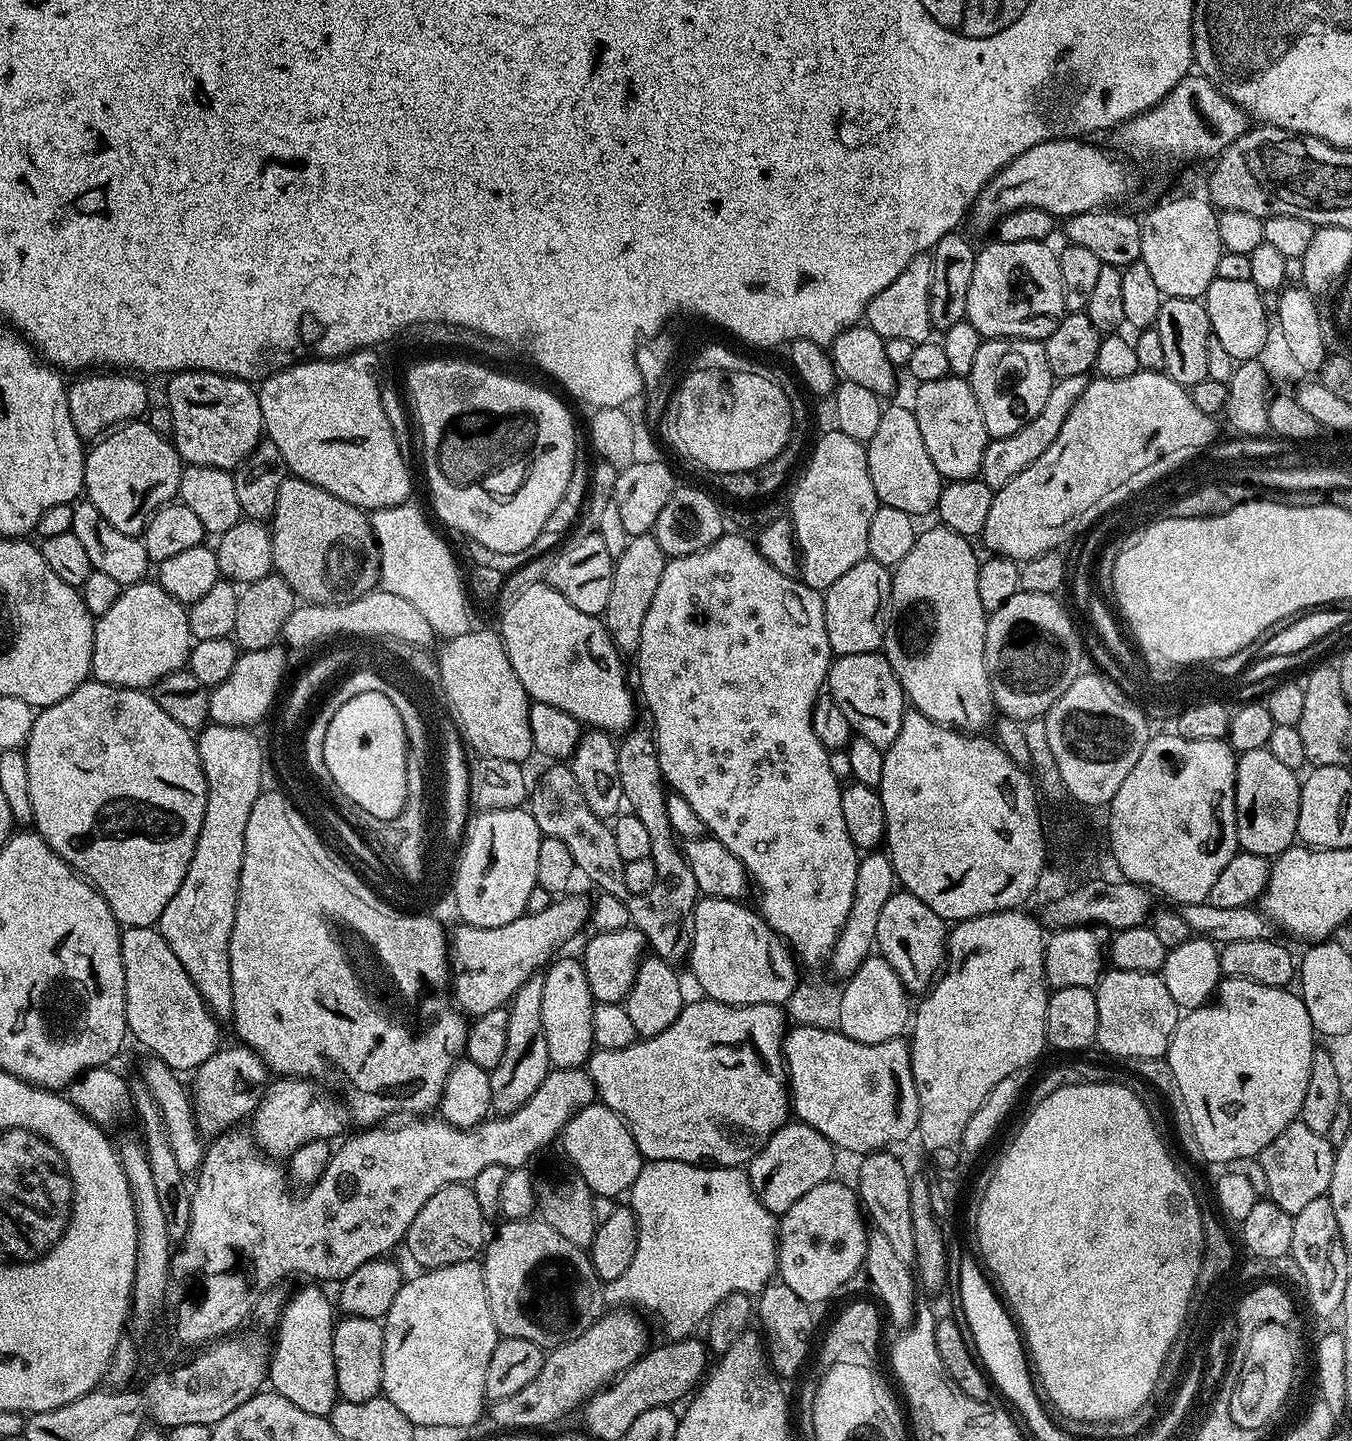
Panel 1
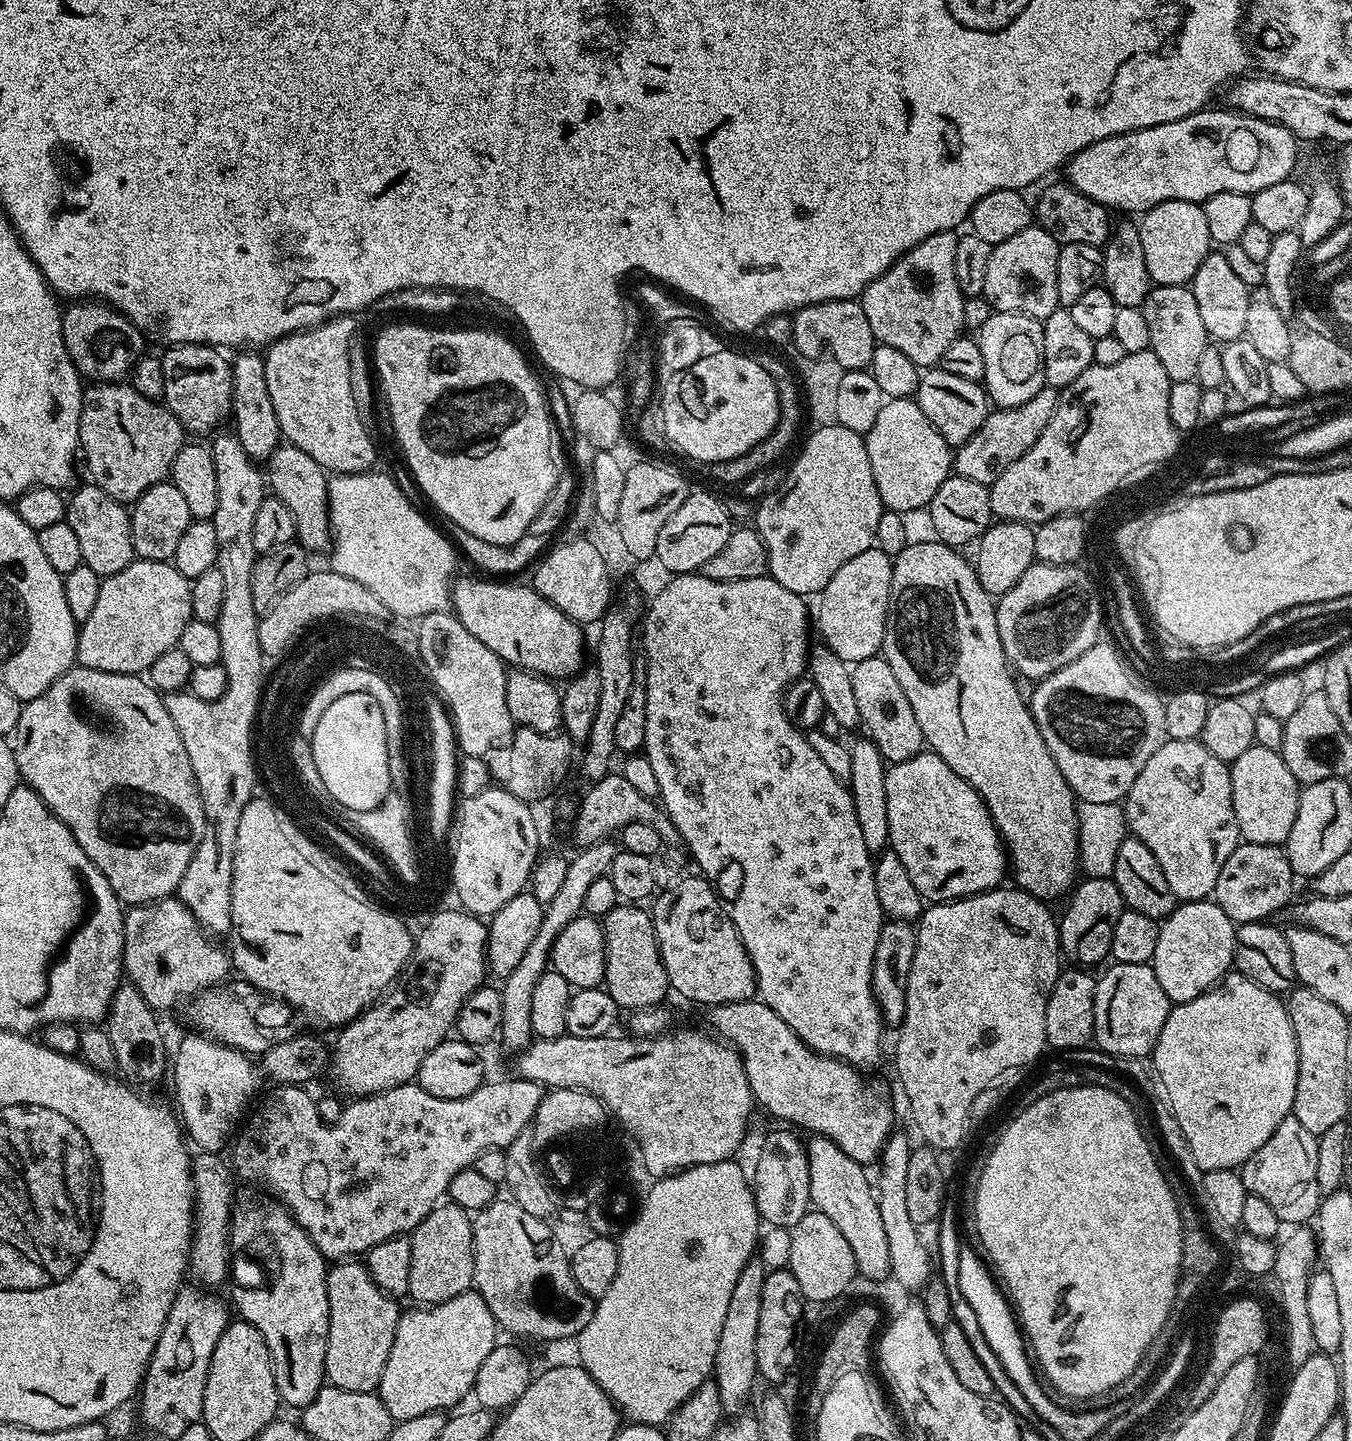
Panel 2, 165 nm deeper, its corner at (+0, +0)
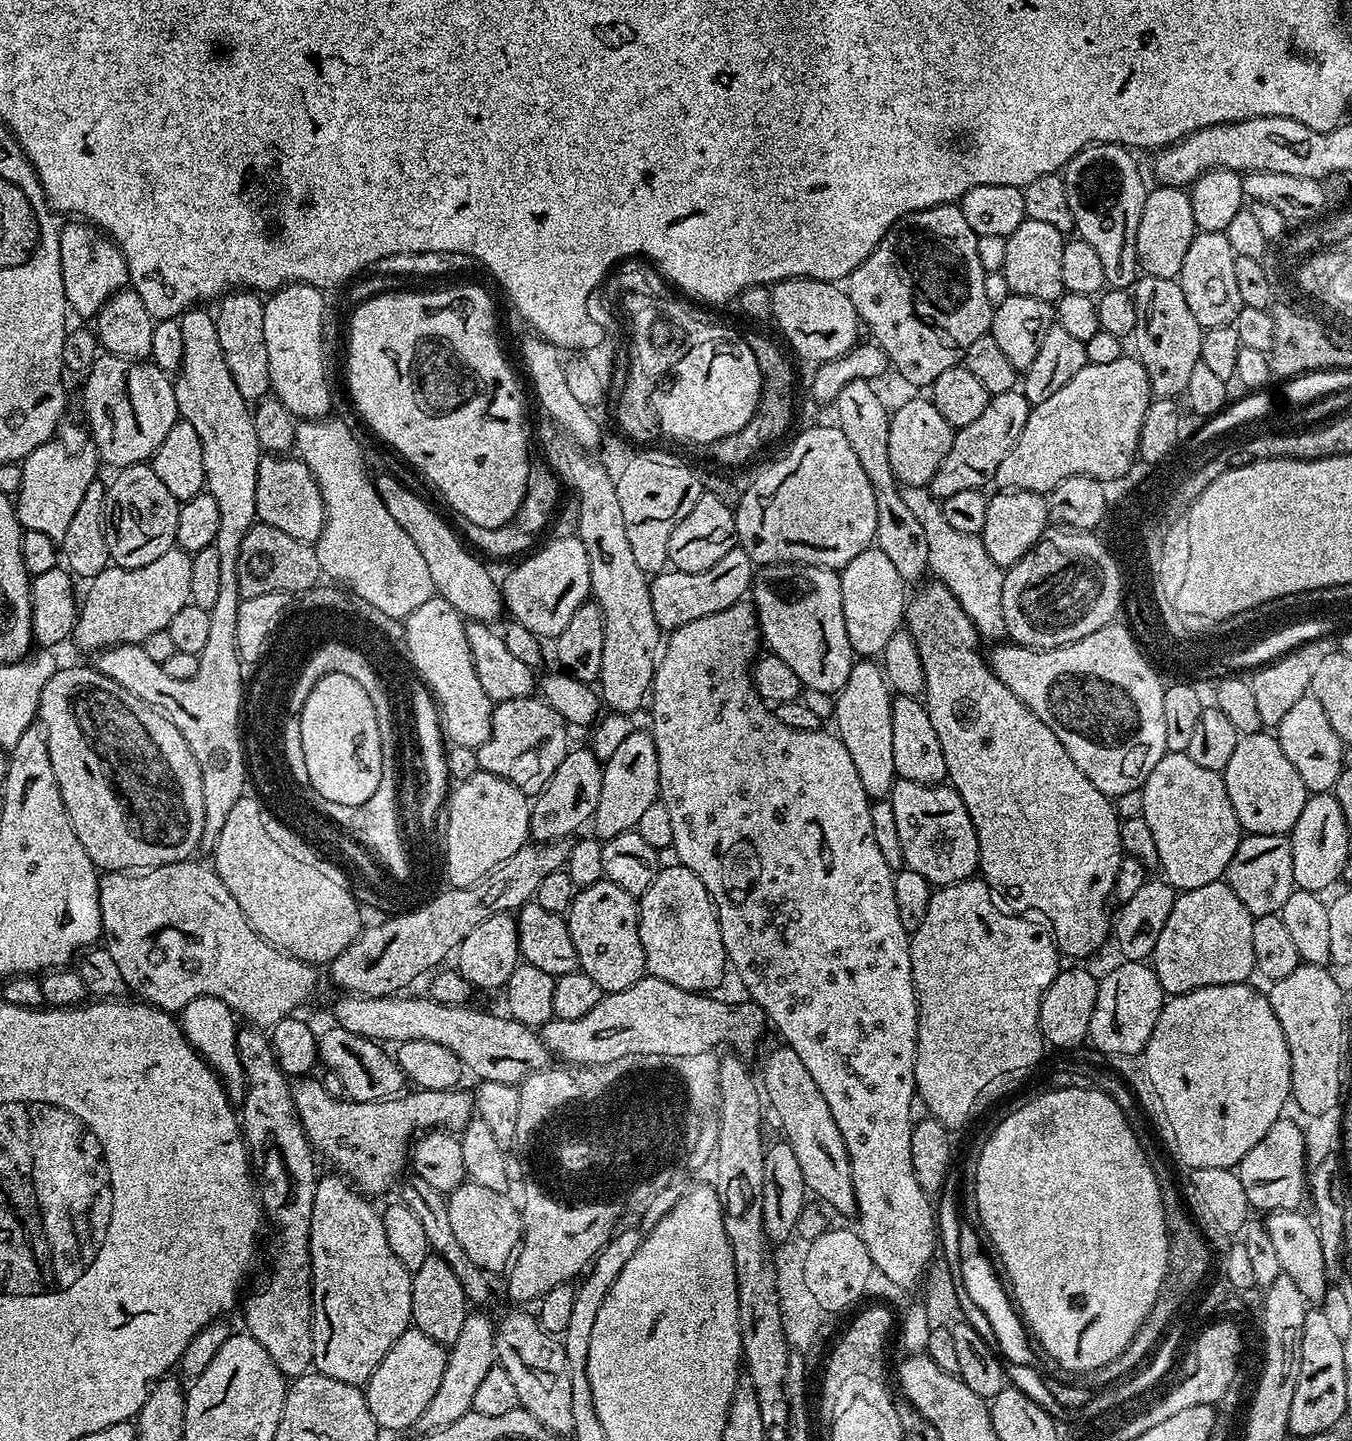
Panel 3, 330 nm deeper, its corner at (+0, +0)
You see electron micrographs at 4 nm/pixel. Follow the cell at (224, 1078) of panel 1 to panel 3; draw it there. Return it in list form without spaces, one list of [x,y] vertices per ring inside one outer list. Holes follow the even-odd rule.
[[[331,1026],[318,1036],[318,1060],[329,1072],[338,1074],[344,1083],[344,1096],[353,1102],[391,1100],[405,1091],[404,1072],[391,1055],[383,1052],[377,1041],[354,1034],[339,1026]]]

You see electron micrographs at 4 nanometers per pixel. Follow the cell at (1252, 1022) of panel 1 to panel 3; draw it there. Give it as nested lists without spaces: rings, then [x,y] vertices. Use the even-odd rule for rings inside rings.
[[[1251,983],[1206,986],[1183,992],[1164,1001],[1164,1009],[1154,1022],[1154,1034],[1143,1050],[1150,1079],[1166,1106],[1171,1139],[1176,1139],[1176,1152],[1191,1170],[1202,1166],[1235,1169],[1246,1150],[1252,1149],[1274,1122],[1281,1119],[1284,1103],[1292,1095],[1290,1050],[1274,1018],[1267,995],[1251,988]]]

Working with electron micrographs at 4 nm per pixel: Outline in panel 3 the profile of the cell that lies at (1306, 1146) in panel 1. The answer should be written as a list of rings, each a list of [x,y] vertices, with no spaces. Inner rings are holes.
[[[1281,1118],[1266,1130],[1266,1135],[1255,1144],[1255,1146],[1246,1150],[1246,1154],[1241,1158],[1238,1165],[1238,1171],[1242,1178],[1242,1187],[1246,1190],[1246,1198],[1253,1209],[1256,1208],[1261,1214],[1270,1212],[1281,1212],[1282,1210],[1297,1211],[1301,1207],[1300,1203],[1305,1203],[1306,1193],[1310,1188],[1308,1179],[1308,1151],[1304,1145],[1304,1130],[1299,1123],[1295,1124],[1292,1120]]]

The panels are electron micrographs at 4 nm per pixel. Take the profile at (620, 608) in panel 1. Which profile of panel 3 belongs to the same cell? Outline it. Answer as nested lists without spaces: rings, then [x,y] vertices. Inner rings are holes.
[[[573,747],[568,751],[566,758],[562,758],[558,765],[558,770],[554,770],[550,782],[546,782],[546,786],[531,801],[532,813],[528,827],[531,839],[536,842],[547,842],[563,840],[579,833],[579,828],[583,824],[585,827],[591,821],[598,806],[598,794],[602,794],[603,773],[602,762],[592,752],[591,747]]]

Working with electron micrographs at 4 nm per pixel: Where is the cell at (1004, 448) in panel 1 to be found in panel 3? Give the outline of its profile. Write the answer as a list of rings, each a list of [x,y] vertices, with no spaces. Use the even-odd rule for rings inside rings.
[[[1013,390],[1006,394],[989,396],[986,410],[970,422],[970,426],[955,429],[950,454],[942,458],[942,466],[934,474],[930,491],[939,501],[950,498],[950,494],[958,494],[961,490],[983,489],[984,484],[991,485],[996,478],[998,466],[1002,466],[1002,458],[1014,450],[1014,442],[1018,442],[1018,434],[1026,427],[1026,418],[1030,418],[1032,405],[1029,404],[1023,391]]]

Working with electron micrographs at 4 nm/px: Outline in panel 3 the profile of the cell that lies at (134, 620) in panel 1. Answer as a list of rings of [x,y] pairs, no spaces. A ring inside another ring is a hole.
[[[174,546],[162,558],[154,558],[150,566],[104,568],[102,574],[91,577],[92,585],[85,596],[83,593],[71,639],[78,647],[96,654],[117,644],[143,645],[150,634],[165,631],[170,618],[190,602],[191,561],[189,553]]]

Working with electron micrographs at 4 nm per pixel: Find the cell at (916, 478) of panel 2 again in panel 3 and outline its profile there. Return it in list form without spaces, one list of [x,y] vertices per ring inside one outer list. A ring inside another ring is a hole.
[[[919,398],[907,402],[890,416],[890,466],[901,485],[925,487],[931,485],[942,458],[950,454],[954,430],[942,414],[932,405],[931,399]]]

